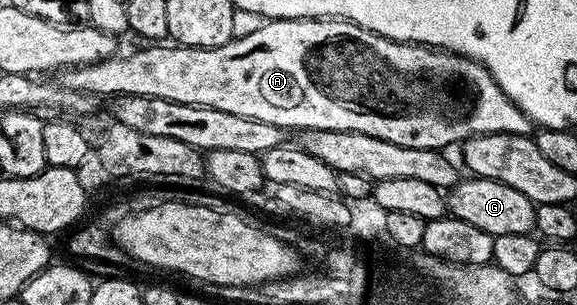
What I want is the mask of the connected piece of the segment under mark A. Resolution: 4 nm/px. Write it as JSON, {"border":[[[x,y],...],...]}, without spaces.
{"border":[[[276,18],[264,21],[250,36],[232,38],[223,46],[217,48],[193,48],[178,44],[147,44],[144,50],[136,54],[116,53],[113,58],[106,58],[84,66],[68,66],[58,75],[59,85],[74,90],[84,90],[100,96],[116,96],[132,94],[133,96],[157,96],[161,100],[173,100],[177,104],[193,104],[205,108],[217,108],[221,112],[233,112],[233,116],[249,116],[249,120],[265,120],[265,124],[277,124],[290,128],[295,132],[305,130],[340,130],[341,132],[361,132],[365,136],[377,136],[381,140],[389,140],[389,144],[397,144],[405,148],[429,148],[430,150],[446,151],[447,146],[462,144],[475,134],[525,134],[530,135],[533,123],[521,112],[505,92],[493,80],[493,76],[479,62],[466,58],[463,54],[454,54],[452,50],[441,50],[433,46],[420,46],[417,42],[394,42],[380,34],[369,32],[357,24],[347,22],[344,18]]]}

